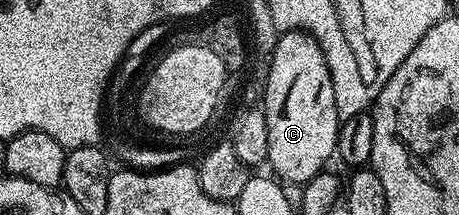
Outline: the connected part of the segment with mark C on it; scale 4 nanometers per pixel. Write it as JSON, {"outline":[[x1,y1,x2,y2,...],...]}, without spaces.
{"outline":[[298,30,296,32,281,32,280,35,278,35,274,57,271,61,270,76,267,78,263,111,265,113,265,121,267,122,267,142,269,143,269,158,267,164,268,167,273,167,273,169,271,169,272,175,276,177,278,181,284,182,286,185,297,184,296,186,304,186,307,181,311,178,315,178,322,172,326,165,328,165,325,163,327,163,329,159,331,161,334,159,337,151,337,129,339,127,339,117,337,114,337,107,335,106,335,90,331,82,327,58,323,54,323,50,318,46,317,39,310,33]]}

